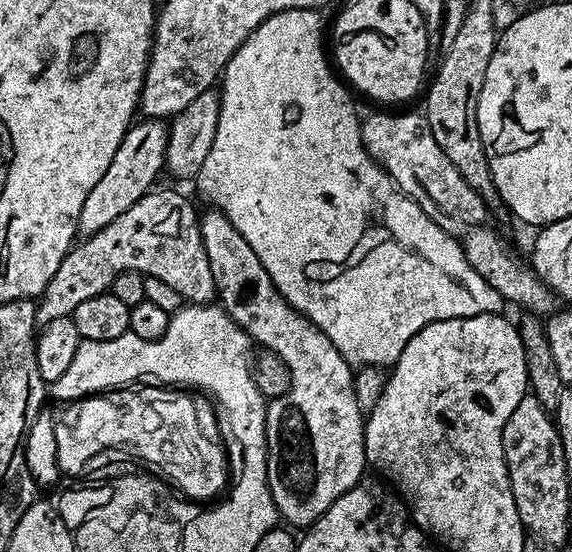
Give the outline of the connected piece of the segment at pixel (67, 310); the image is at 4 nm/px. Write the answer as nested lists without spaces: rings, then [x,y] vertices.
[[[151,189],[149,194],[136,200],[128,212],[120,212],[120,216],[100,232],[85,235],[71,246],[60,268],[56,268],[56,276],[48,280],[45,292],[37,299],[39,327],[48,324],[48,320],[73,315],[76,304],[84,304],[84,300],[92,300],[92,296],[107,293],[112,280],[128,270],[164,280],[164,284],[176,288],[187,303],[215,301],[218,283],[208,264],[208,252],[204,252],[199,211],[194,211],[193,204],[184,195],[158,189]]]

